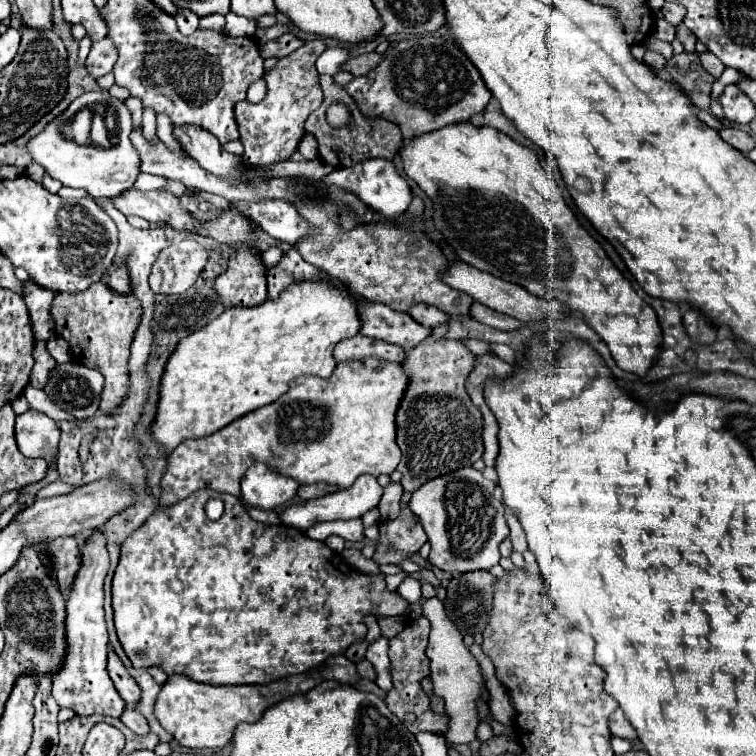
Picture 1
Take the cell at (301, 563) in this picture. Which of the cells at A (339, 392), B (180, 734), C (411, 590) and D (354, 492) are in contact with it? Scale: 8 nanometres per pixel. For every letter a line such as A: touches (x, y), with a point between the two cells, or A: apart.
A: touches (201, 489)
B: touches (254, 684)
C: touches (403, 597)
D: touches (293, 527)

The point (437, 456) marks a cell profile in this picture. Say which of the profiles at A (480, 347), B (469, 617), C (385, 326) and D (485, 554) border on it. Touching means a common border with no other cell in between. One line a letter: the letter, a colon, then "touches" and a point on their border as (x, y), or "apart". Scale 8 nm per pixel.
A: touches (469, 348)
B: apart
C: touches (417, 345)
D: touches (442, 475)

